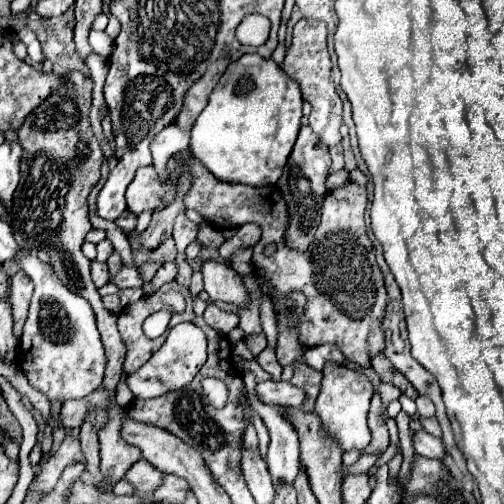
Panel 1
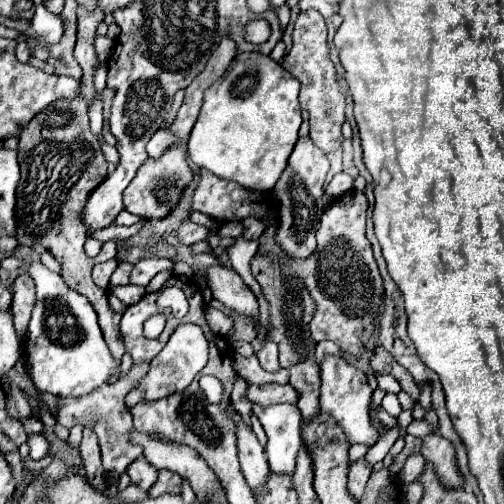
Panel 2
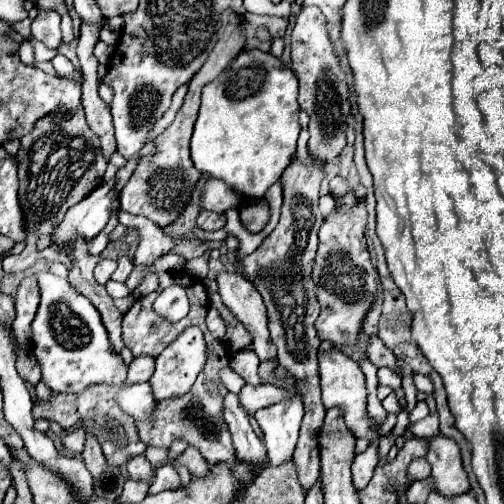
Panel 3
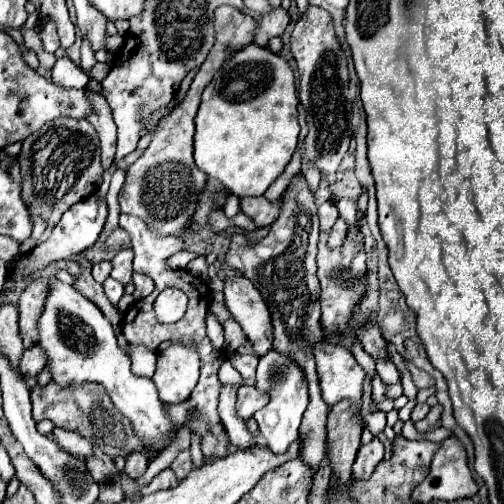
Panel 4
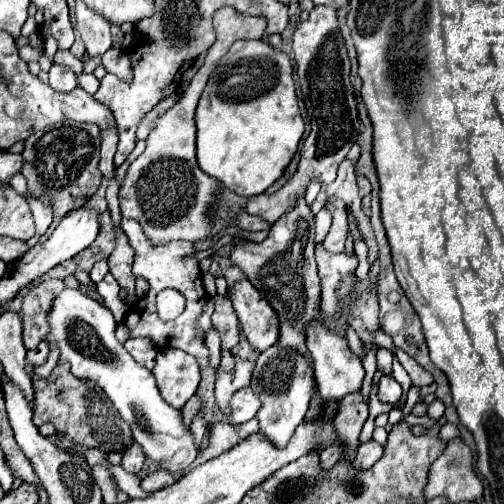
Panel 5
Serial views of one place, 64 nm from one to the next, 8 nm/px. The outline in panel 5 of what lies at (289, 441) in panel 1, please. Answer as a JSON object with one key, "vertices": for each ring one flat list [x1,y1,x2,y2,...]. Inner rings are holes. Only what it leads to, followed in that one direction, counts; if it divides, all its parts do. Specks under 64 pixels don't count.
{"vertices":[[270,346,258,356,250,386,262,400,262,408,256,414,260,422,260,432,276,448,284,448,288,440,294,436,298,424,304,420,304,412,308,410,308,404,312,398,314,374,308,368,308,362,298,352,292,352,288,348]]}

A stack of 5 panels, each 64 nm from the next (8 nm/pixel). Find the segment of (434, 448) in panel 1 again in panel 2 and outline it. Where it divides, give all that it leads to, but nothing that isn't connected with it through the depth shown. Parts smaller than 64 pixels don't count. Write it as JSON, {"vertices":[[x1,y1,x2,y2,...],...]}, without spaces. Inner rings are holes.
{"vertices":[[428,434,422,438,422,450,420,454,426,458,426,462,434,464,436,472,440,472,440,478,448,486,460,486,462,478,456,466,454,448,448,440,444,440,440,434]]}

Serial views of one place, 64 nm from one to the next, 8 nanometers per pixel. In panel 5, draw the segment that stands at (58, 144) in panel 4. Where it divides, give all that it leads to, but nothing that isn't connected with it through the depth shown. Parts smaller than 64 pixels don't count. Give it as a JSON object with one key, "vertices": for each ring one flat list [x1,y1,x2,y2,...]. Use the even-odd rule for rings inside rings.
{"vertices":[[60,120,34,132,26,140,22,158,22,174,28,180,28,196,50,206,54,218,62,218,66,212,84,206,98,190,102,180,102,174,98,170,100,130,90,122]]}

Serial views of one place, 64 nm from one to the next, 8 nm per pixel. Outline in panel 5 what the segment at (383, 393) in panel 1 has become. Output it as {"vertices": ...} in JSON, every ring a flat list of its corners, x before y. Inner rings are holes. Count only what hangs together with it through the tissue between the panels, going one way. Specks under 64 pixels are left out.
{"vertices":[[378,348,376,350,376,362,378,362,378,370,382,374,392,376,392,360,394,360,394,356,386,348]]}

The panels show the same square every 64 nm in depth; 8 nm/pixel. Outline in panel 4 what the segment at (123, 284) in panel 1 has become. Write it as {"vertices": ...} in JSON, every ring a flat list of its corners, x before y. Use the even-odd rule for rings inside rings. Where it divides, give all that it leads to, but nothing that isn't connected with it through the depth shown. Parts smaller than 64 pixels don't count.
{"vertices":[[122,250,120,254,116,254,112,258,112,278,122,282,122,284,128,284,132,280,132,250]]}

